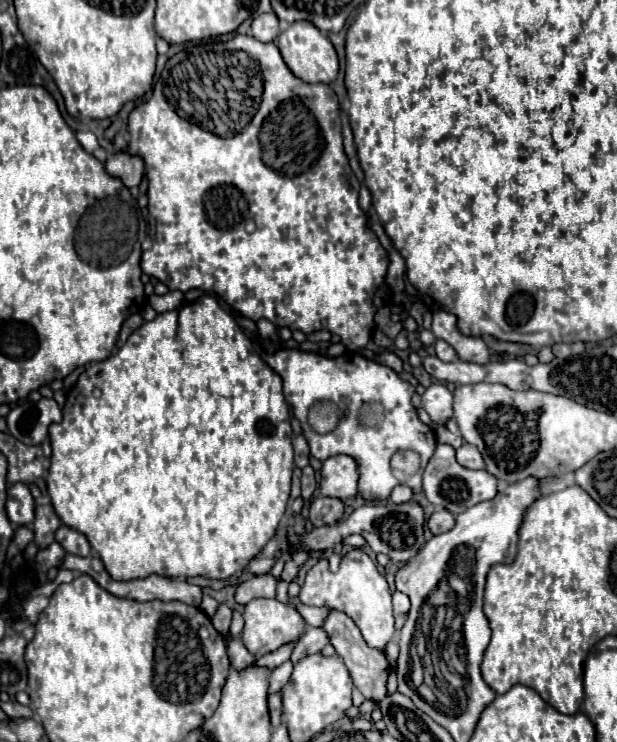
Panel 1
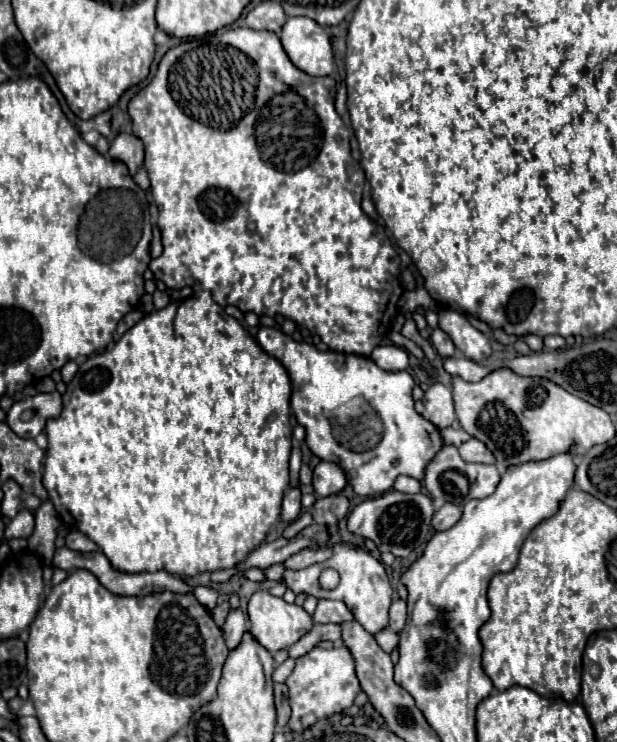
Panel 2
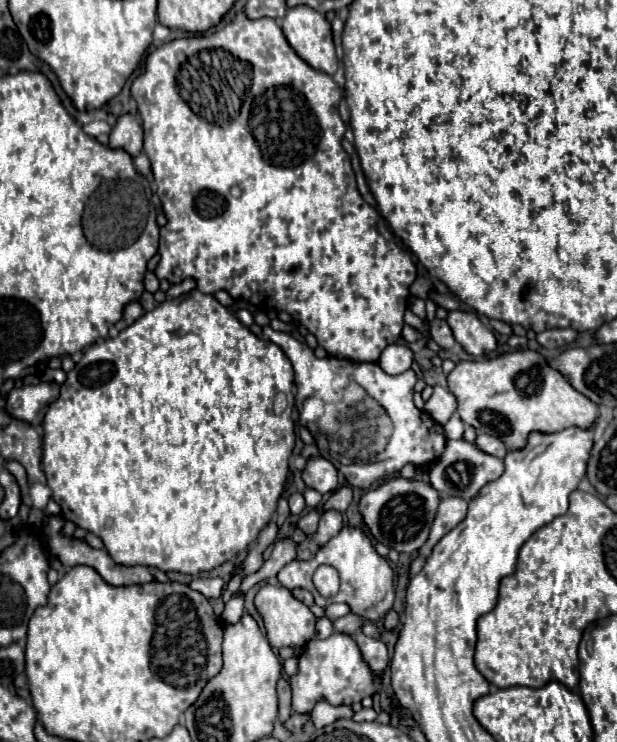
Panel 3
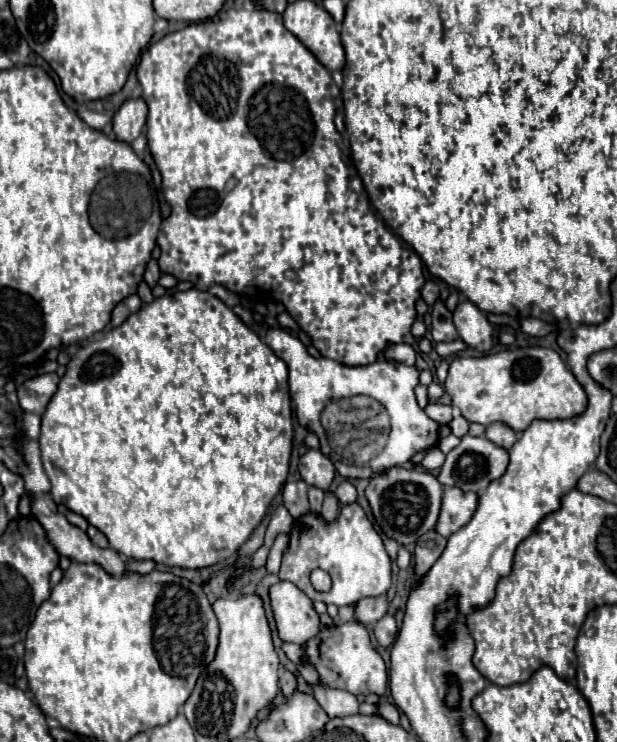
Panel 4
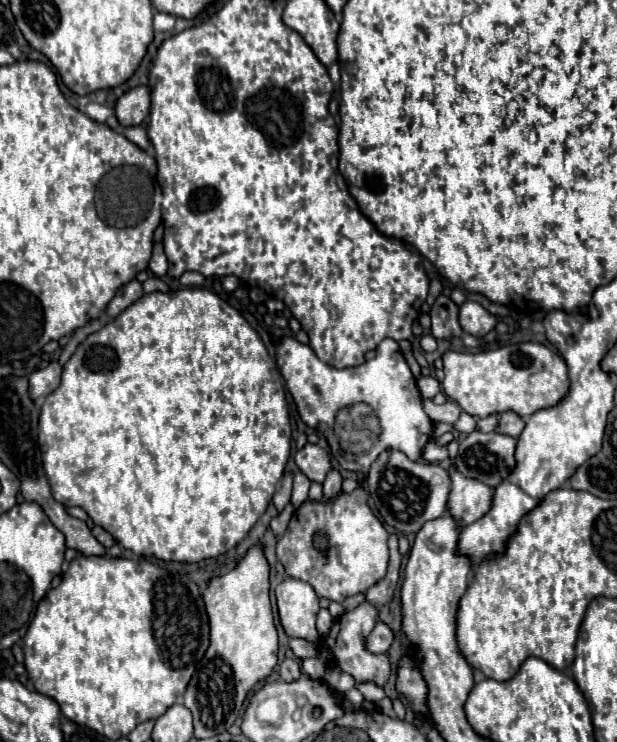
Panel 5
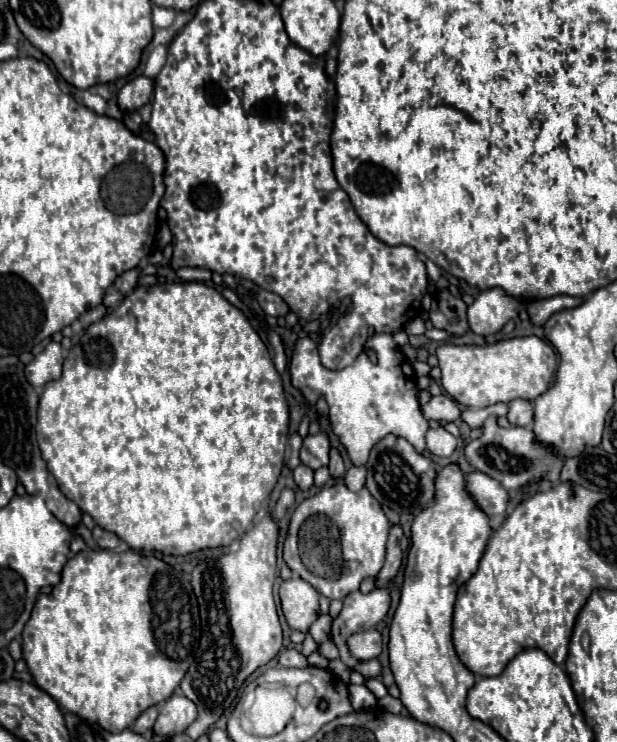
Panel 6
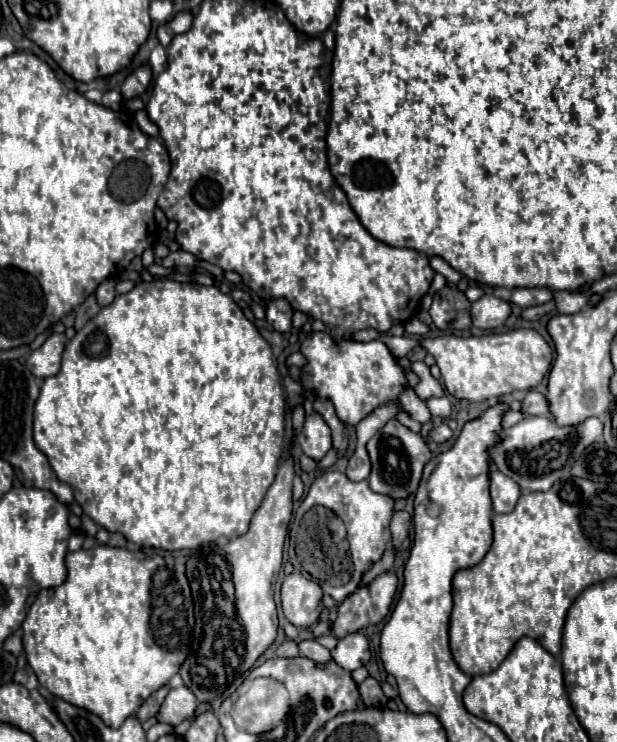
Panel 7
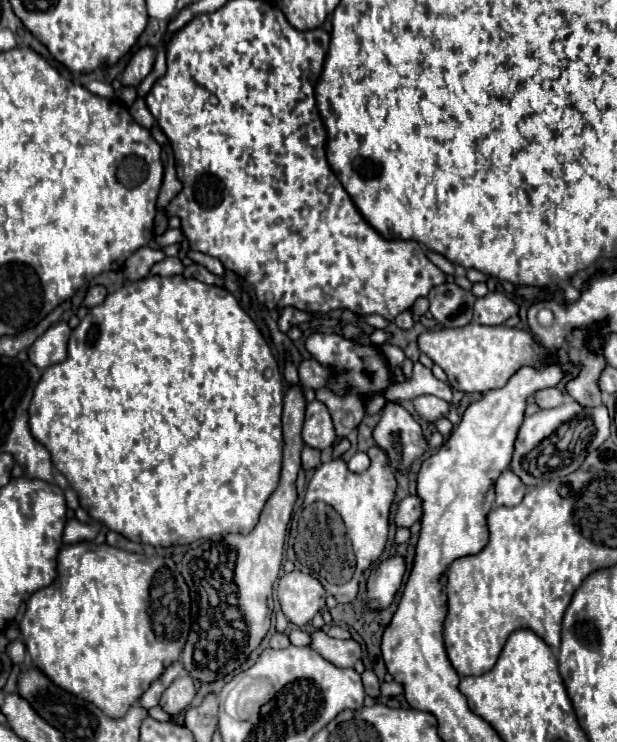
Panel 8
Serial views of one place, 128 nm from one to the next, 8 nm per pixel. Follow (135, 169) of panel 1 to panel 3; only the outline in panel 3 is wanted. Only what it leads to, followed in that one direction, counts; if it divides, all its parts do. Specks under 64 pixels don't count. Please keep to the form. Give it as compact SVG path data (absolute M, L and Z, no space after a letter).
M122 114L112 132L110 132L110 148L122 148L132 156L138 156L142 150L142 126L134 114Z

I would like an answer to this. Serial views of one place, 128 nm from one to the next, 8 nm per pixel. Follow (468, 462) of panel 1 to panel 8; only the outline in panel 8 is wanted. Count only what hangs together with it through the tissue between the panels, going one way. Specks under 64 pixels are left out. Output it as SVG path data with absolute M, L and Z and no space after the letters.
M546 388L546 390L540 390L536 394L536 404L540 408L554 408L554 406L560 406L566 402L566 392L558 390L558 388Z

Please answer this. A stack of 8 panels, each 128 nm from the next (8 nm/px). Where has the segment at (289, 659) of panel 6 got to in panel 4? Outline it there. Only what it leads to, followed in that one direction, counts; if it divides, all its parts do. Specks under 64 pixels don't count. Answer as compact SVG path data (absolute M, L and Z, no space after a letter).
M284 670L284 672L280 674L280 690L282 690L282 694L288 698L288 696L296 690L296 686L298 686L296 674L290 672L290 670Z

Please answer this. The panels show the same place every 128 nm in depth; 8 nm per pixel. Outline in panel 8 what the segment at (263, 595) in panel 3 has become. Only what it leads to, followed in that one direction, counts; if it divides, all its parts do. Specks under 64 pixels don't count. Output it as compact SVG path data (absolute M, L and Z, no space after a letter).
M300 570L284 574L278 582L276 594L282 612L296 626L306 626L326 604L324 586L312 574Z

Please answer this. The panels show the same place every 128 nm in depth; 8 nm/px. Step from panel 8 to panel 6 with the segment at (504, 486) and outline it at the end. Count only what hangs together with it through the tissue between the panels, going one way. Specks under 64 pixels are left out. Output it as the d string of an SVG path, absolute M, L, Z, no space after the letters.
M468 472L466 488L488 516L504 516L508 512L510 494L498 480L492 480L492 476L484 476L482 472Z

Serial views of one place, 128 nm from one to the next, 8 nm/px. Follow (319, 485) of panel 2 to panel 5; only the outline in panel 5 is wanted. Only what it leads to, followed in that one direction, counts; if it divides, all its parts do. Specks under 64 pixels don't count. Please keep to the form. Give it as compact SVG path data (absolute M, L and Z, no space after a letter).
M308 442L302 450L296 452L294 460L296 460L298 468L300 468L310 480L314 480L314 482L324 482L328 470L332 468L328 452L326 452L322 446L310 444L310 442Z

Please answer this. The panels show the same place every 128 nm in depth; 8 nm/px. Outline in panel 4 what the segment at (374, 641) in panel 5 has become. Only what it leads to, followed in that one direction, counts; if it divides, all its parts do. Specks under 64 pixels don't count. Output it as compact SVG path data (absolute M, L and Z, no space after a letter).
M386 614L384 618L380 618L380 620L374 624L374 630L372 630L372 632L374 632L376 642L378 642L380 646L388 648L388 646L392 646L392 644L394 644L396 634L398 634L398 628L396 628L394 618L392 618L390 614Z

